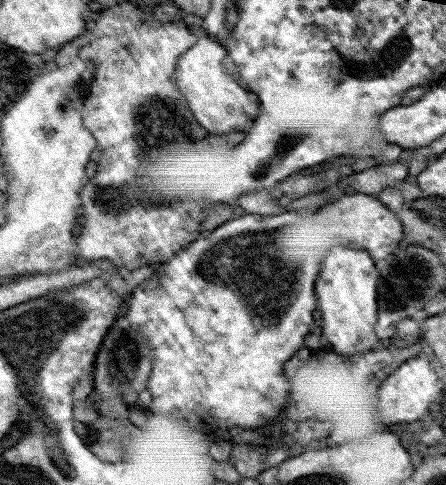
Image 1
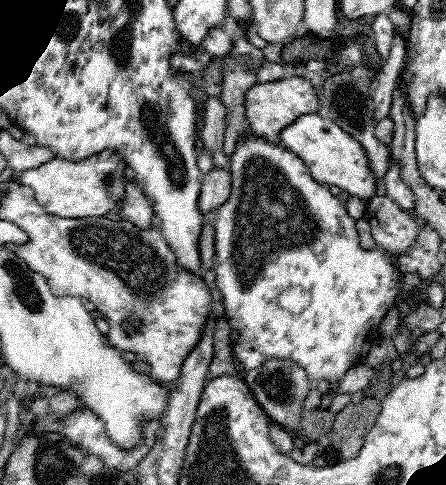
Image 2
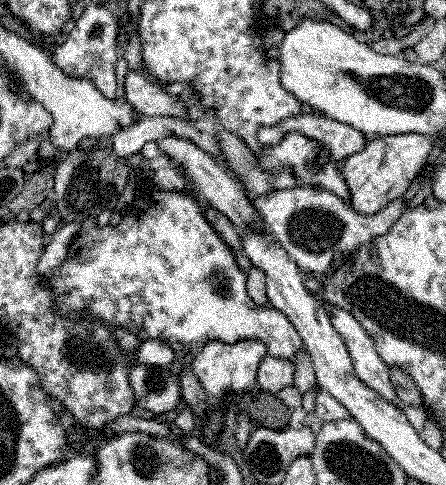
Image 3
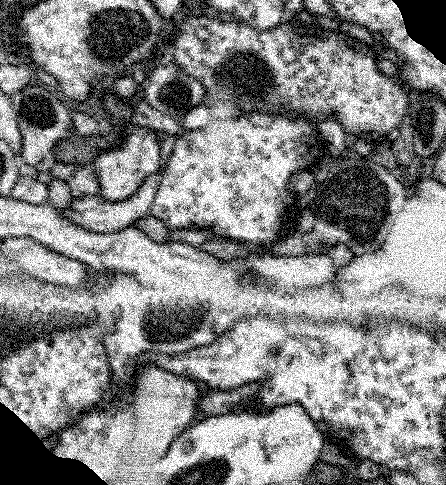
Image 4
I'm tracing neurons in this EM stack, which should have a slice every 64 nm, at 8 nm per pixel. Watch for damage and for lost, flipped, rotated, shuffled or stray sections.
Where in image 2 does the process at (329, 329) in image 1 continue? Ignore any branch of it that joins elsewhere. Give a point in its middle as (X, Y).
(330, 153)

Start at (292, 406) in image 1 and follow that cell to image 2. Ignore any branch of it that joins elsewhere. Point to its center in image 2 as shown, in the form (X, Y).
(393, 228)

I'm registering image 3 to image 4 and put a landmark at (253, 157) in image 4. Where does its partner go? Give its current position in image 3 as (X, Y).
(138, 281)

